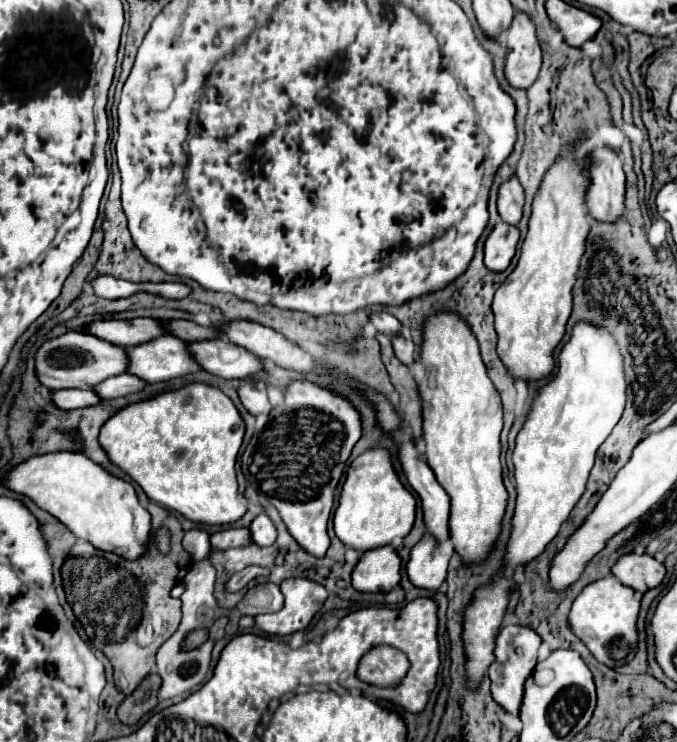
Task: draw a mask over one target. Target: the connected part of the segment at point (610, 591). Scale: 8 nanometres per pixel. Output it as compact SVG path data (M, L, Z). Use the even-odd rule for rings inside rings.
M605 576L597 582L587 584L581 594L575 598L571 614L569 614L569 626L573 630L573 634L577 638L581 638L581 642L589 648L589 652L603 662L609 668L619 666L621 662L617 662L611 654L609 654L609 644L613 640L619 640L625 646L637 646L637 614L639 614L639 598L635 596L635 592L627 586L623 586L621 582L617 582L617 578L613 576Z

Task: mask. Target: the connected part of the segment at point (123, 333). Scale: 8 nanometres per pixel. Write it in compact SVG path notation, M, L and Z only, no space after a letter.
M133 318L133 320L95 320L83 328L85 334L97 336L115 346L129 348L139 342L149 342L163 336L161 322L155 318Z

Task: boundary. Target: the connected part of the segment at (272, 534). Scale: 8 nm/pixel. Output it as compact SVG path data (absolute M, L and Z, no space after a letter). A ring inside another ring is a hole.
M259 514L259 516L251 522L249 530L251 530L253 542L259 544L259 546L271 546L271 544L275 542L275 538L277 538L275 526L273 526L273 522L271 522L271 518L269 518L267 514Z

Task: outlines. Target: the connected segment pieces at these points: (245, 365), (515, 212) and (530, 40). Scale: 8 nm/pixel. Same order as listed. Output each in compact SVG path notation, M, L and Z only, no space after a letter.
M227 338L189 342L189 354L205 372L227 380L251 378L263 370L263 362L257 356L233 346Z
M511 176L499 186L499 192L497 192L497 208L499 208L501 220L509 224L519 224L523 204L525 204L523 188L517 176Z
M515 12L507 30L507 64L505 78L511 86L527 90L541 70L541 48L535 36L535 26L527 14Z

